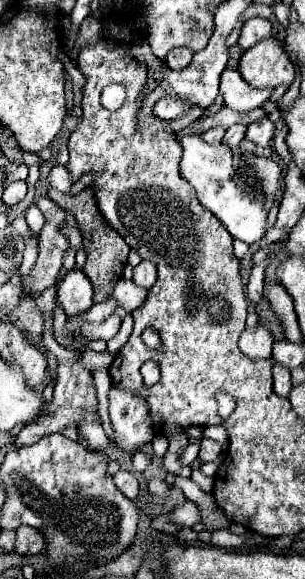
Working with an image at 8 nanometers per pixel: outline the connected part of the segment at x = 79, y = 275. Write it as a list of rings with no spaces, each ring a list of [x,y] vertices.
[[[72,270],[58,286],[58,302],[68,318],[76,318],[92,308],[92,284],[82,270]]]

